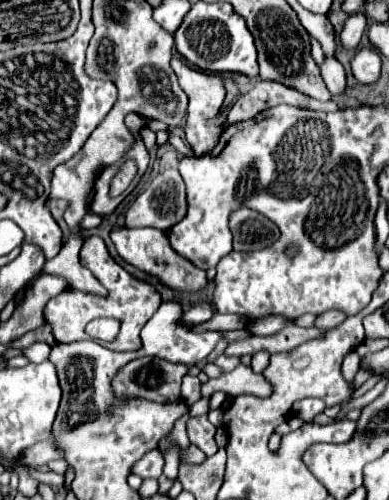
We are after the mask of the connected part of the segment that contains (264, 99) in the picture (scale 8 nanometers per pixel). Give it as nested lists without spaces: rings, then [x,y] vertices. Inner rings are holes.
[[[259,81],[247,95],[237,99],[237,103],[229,109],[225,123],[231,125],[231,123],[243,121],[243,119],[251,119],[251,115],[255,117],[259,111],[269,109],[273,105],[281,105],[281,103],[287,103],[293,107],[303,107],[303,109],[319,109],[319,111],[325,109],[327,105],[331,105],[331,107],[335,105],[333,101],[329,101],[329,103],[315,101],[277,81]]]

